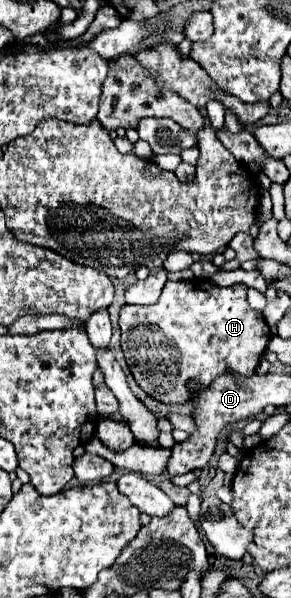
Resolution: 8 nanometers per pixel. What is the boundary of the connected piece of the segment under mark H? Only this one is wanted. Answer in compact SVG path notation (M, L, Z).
M180 280L180 282L166 282L162 296L152 306L132 306L126 304L120 310L120 330L122 330L122 350L128 362L128 368L138 382L138 386L158 402L164 404L186 404L192 400L192 382L194 392L208 388L216 376L232 372L238 376L252 376L258 368L260 356L264 354L270 328L262 314L252 310L246 302L246 286L234 284L222 288L212 280Z

